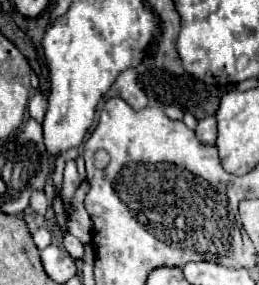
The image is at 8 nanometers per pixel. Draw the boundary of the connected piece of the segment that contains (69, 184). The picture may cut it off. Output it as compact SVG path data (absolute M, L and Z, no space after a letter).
M67 161L65 165L65 173L63 173L63 189L61 189L61 197L63 197L63 203L65 203L65 209L69 207L69 201L73 199L77 187L79 187L79 175L77 175L77 167L75 167L75 161Z

